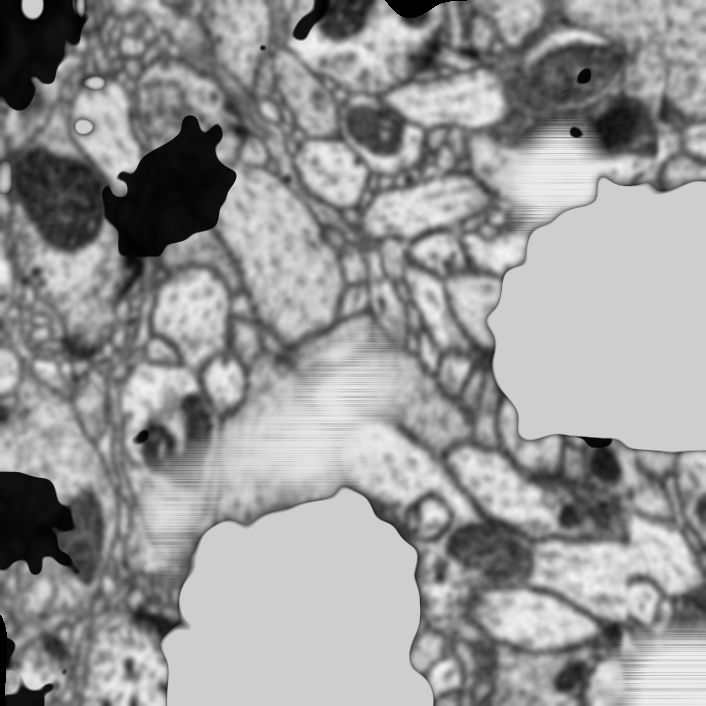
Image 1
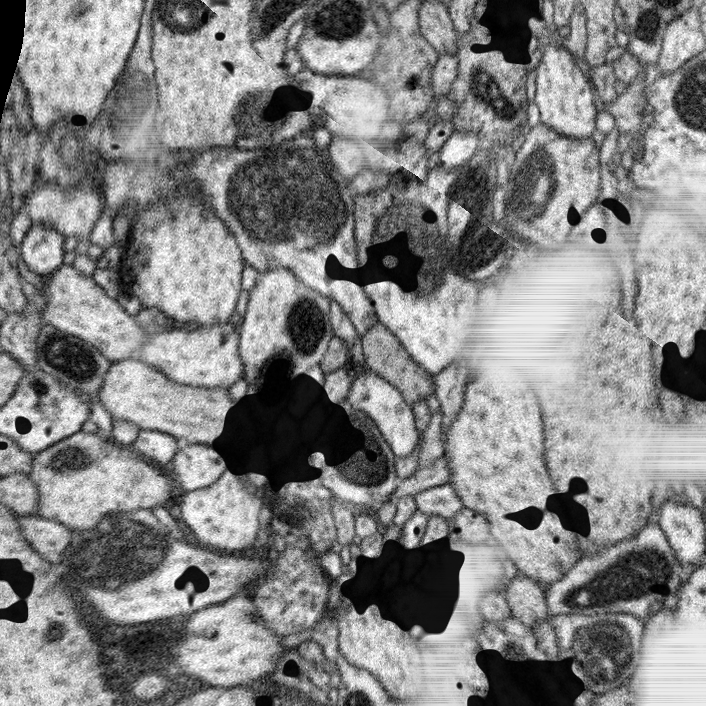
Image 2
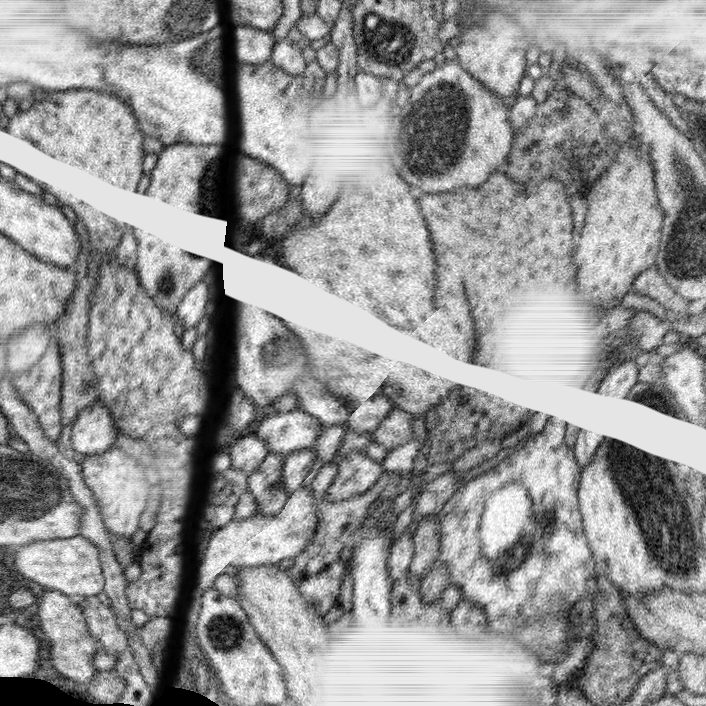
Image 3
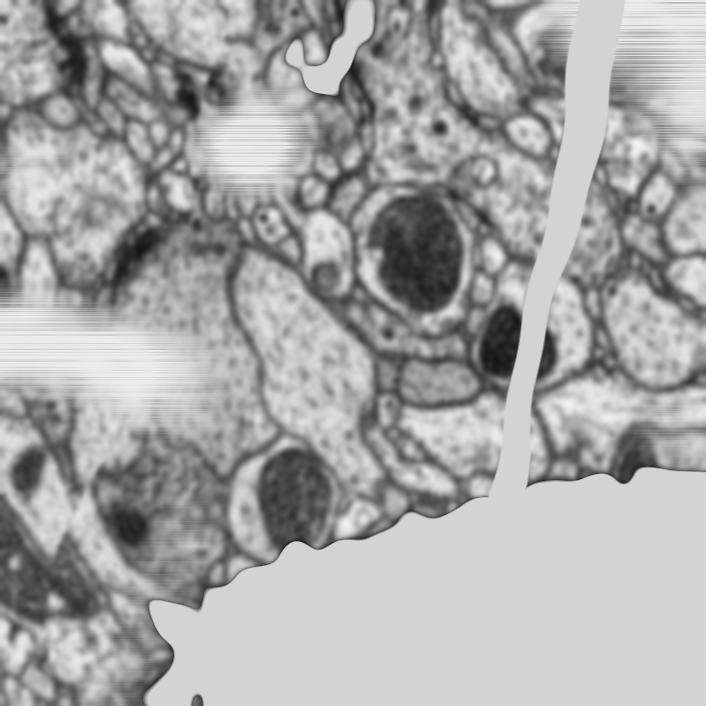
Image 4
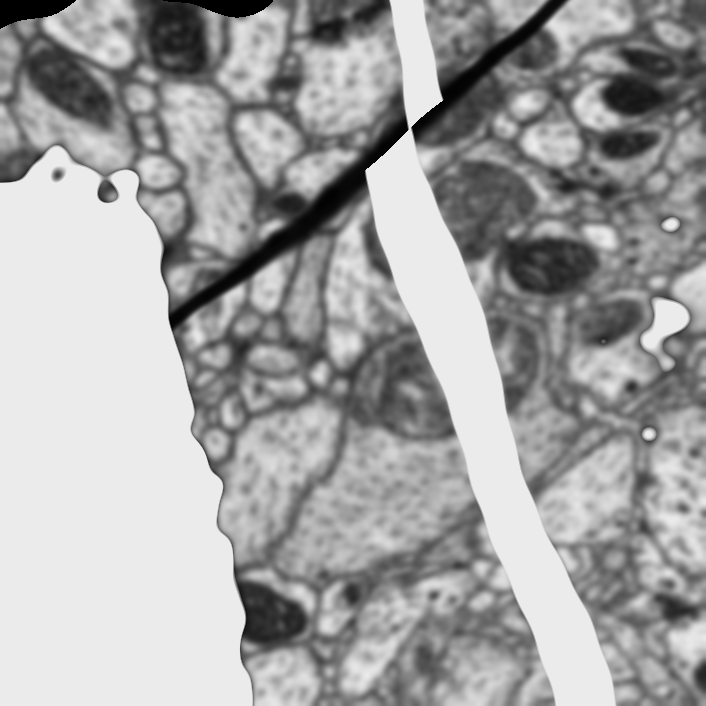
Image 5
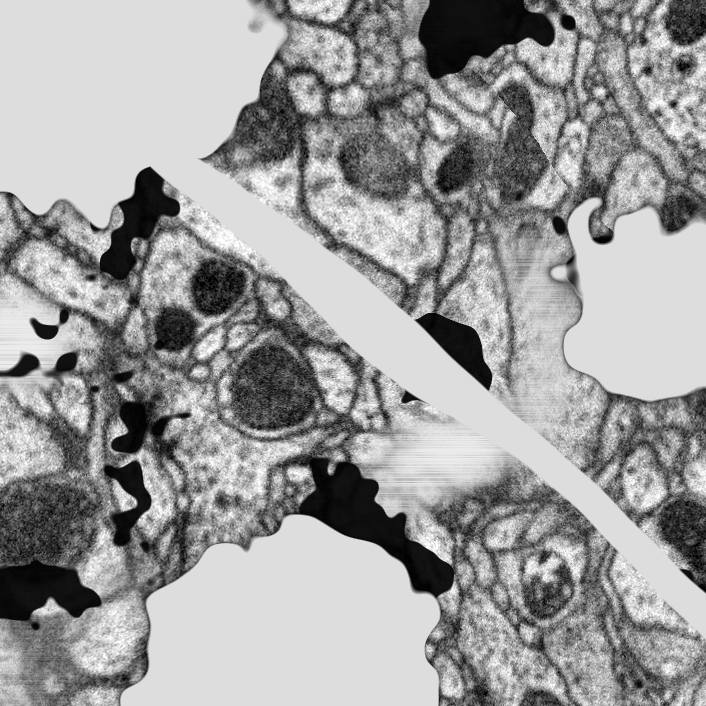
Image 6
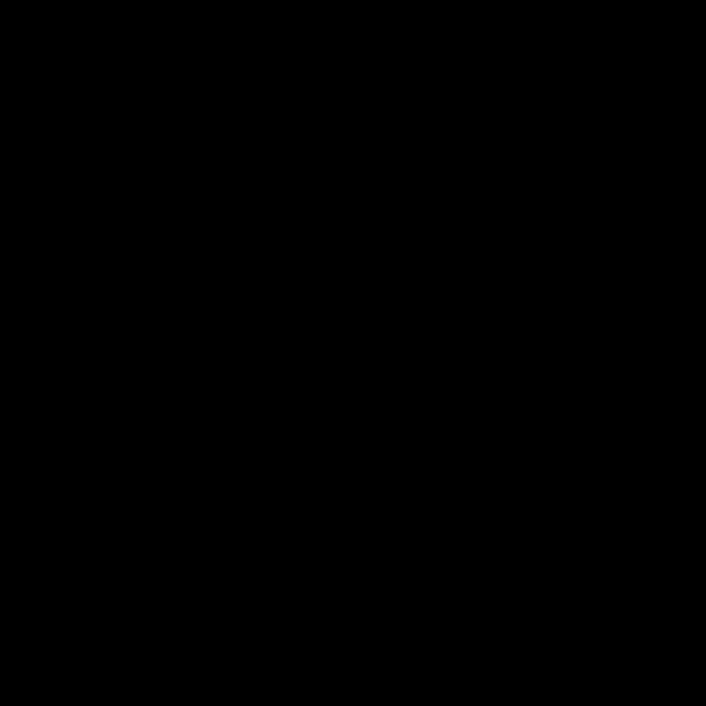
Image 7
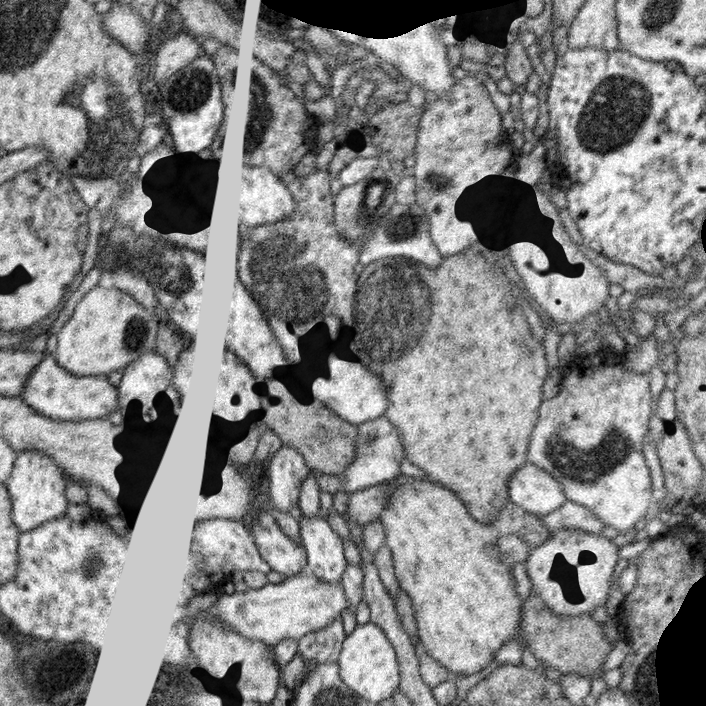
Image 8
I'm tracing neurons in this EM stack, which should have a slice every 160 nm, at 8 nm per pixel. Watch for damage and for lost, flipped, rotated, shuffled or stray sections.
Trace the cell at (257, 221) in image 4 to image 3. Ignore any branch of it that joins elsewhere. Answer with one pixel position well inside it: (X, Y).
(325, 406)

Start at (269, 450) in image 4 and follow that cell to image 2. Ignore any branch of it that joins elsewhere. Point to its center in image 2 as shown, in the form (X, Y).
(552, 180)

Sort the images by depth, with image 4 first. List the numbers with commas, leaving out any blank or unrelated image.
4, 3, 6, 2, 5, 8, 1

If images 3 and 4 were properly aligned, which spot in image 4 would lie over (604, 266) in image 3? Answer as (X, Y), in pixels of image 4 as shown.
(109, 424)

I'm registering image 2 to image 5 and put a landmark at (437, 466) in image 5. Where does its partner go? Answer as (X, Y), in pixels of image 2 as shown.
(591, 336)

